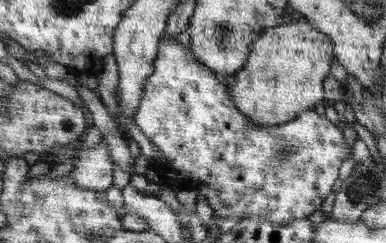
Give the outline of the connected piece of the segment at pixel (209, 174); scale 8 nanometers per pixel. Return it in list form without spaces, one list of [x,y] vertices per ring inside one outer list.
[[[160,38],[155,71],[144,85],[143,99],[135,113],[137,127],[163,154],[163,162],[151,164],[162,174],[161,181],[172,180],[176,187],[188,187],[201,195],[218,219],[232,215],[263,216],[277,225],[308,218],[319,210],[339,175],[343,159],[349,157],[345,137],[337,125],[317,115],[316,110],[301,112],[295,120],[273,127],[248,122],[230,98],[231,84],[218,80],[216,73],[203,65],[177,38]]]

